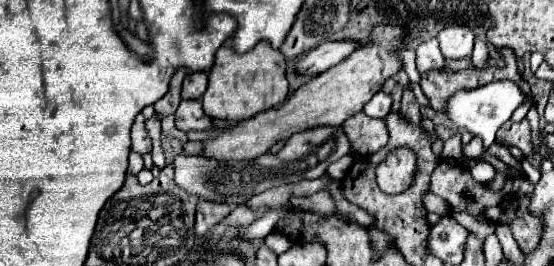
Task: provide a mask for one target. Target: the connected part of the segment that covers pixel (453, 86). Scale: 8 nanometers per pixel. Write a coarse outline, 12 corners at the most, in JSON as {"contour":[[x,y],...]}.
{"contour":[[515,55],[503,67],[459,73],[429,71],[421,89],[441,113],[455,91],[481,87],[495,79],[511,79],[525,87]]}

